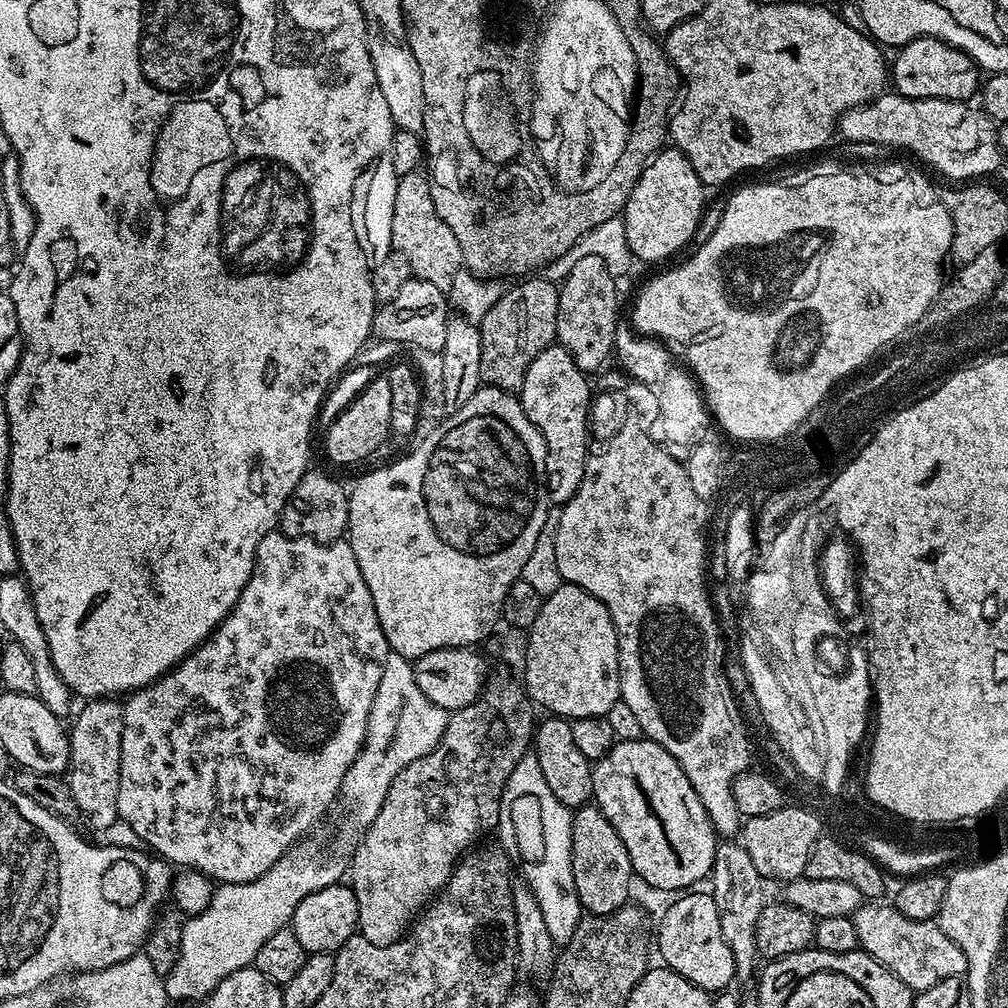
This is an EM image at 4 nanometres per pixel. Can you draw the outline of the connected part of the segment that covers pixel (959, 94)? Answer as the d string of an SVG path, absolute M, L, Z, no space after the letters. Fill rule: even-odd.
M920 36L917 40L911 40L899 49L896 61L890 64L890 80L896 83L895 91L902 96L909 96L915 100L959 100L968 102L977 95L982 84L981 69L962 50L950 46L945 40L939 40L936 36Z

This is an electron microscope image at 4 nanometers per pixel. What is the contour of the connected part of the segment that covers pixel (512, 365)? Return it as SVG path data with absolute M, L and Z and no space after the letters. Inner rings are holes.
M536 278L513 283L478 323L482 338L480 379L489 388L515 393L526 378L530 362L534 362L542 350L553 347L556 340L559 287L545 278L532 279Z

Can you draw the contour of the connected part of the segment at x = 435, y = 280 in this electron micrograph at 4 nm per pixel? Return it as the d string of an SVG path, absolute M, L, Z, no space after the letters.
M417 170L397 179L394 210L390 214L390 220L391 247L400 252L402 258L409 263L413 277L448 290L454 276L462 268L464 259L458 246L458 238L454 238L454 230L450 230L450 226L446 226L446 222L438 218L438 210L434 210L432 187L423 171Z

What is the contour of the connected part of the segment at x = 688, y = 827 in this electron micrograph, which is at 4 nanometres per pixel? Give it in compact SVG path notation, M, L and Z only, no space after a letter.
M621 740L592 766L592 794L597 808L610 818L610 826L618 830L618 838L630 854L632 871L652 888L660 892L676 892L691 889L700 879L707 877L716 857L718 837L712 829L710 818L690 786L690 778L678 766L678 762L662 746L653 740Z

